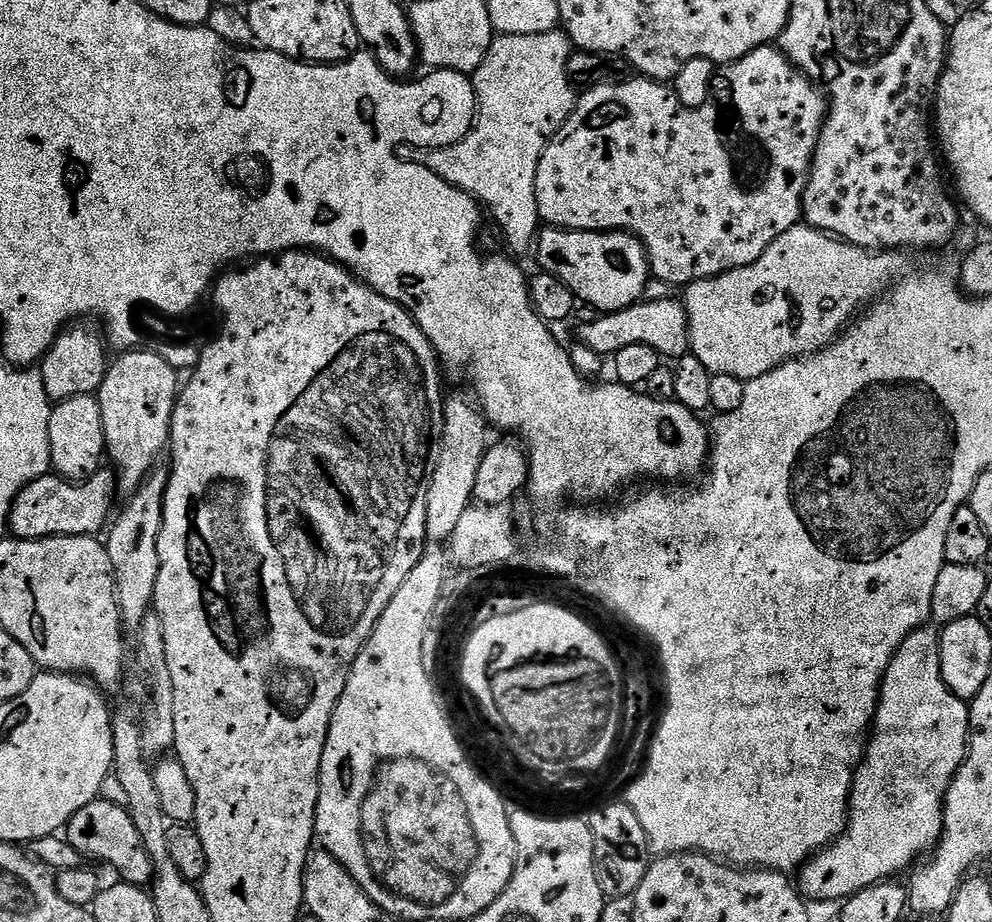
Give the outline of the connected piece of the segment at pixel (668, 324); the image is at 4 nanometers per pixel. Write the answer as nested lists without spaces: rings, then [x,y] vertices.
[[[679,299],[676,300],[648,300],[638,304],[631,304],[629,308],[623,308],[617,312],[603,313],[594,322],[586,322],[579,325],[578,336],[579,343],[590,346],[590,350],[594,350],[605,358],[611,357],[618,350],[622,350],[625,346],[638,346],[645,344],[654,349],[661,358],[679,358],[681,356],[689,355],[690,349],[688,347],[688,315],[684,309],[683,303]]]

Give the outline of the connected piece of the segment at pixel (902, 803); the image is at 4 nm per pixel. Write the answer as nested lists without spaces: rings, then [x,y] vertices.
[[[932,626],[914,630],[894,654],[892,667],[886,670],[880,684],[876,719],[872,722],[864,759],[856,767],[852,792],[848,795],[848,827],[837,840],[820,849],[799,869],[798,888],[809,901],[843,902],[856,892],[891,881],[899,877],[896,876],[899,872],[907,873],[917,863],[916,856],[940,843],[944,829],[944,799],[968,753],[968,710],[969,705],[954,695],[940,677],[939,631]]]

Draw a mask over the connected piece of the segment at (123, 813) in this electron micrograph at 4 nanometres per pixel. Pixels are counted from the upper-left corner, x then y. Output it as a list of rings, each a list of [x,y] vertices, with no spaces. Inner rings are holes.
[[[97,798],[78,814],[74,814],[68,822],[66,839],[74,851],[81,857],[101,860],[104,864],[112,864],[116,872],[120,872],[119,879],[125,884],[151,885],[154,879],[152,859],[146,854],[146,846],[138,834],[138,828],[130,818],[128,809],[114,802]]]

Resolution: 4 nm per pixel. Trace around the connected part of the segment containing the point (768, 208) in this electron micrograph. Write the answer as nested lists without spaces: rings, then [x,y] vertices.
[[[765,46],[746,54],[732,64],[725,64],[717,71],[712,81],[712,96],[701,108],[687,108],[677,98],[667,83],[647,78],[629,78],[618,84],[600,84],[589,88],[577,99],[576,109],[570,118],[546,146],[538,162],[536,179],[536,201],[538,214],[545,225],[567,228],[570,232],[630,232],[644,244],[648,255],[648,266],[653,277],[664,284],[687,286],[734,270],[738,266],[750,266],[786,230],[801,223],[804,210],[804,191],[808,176],[812,173],[812,156],[824,125],[826,96],[799,68],[791,64],[776,46]]]

